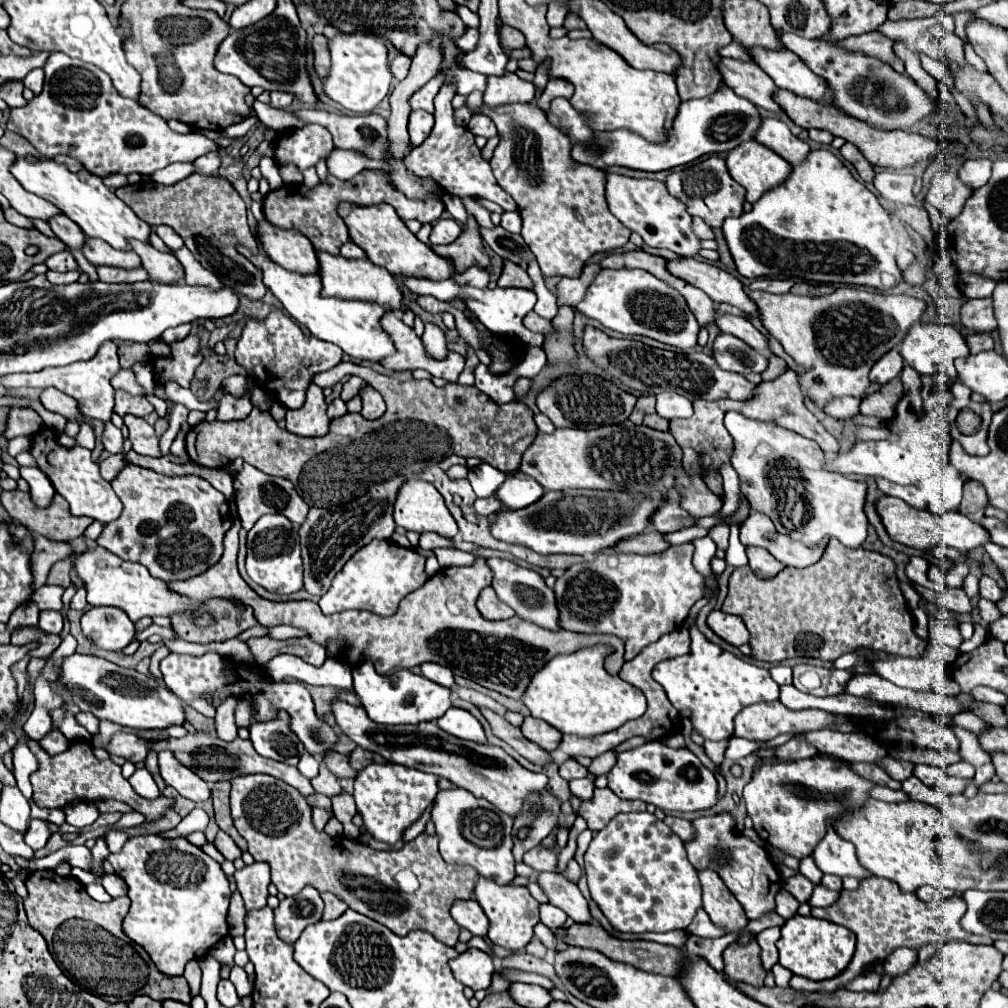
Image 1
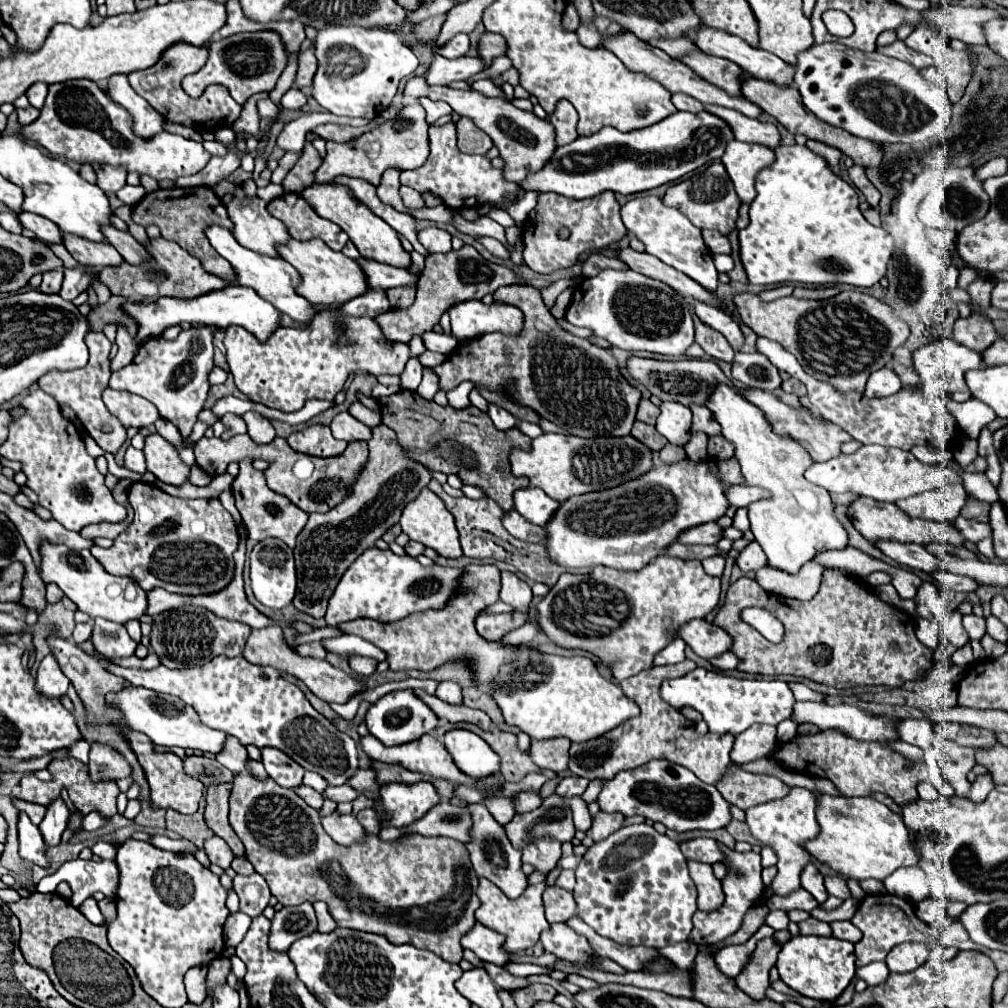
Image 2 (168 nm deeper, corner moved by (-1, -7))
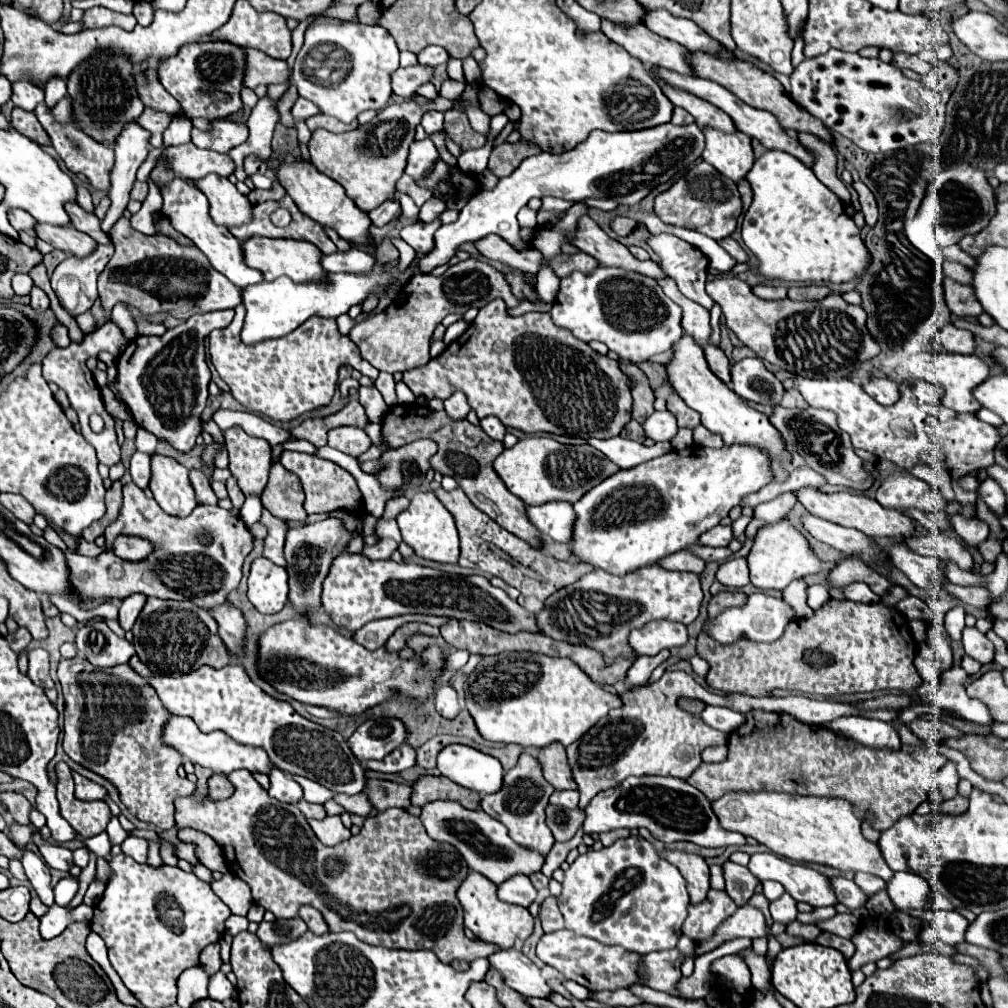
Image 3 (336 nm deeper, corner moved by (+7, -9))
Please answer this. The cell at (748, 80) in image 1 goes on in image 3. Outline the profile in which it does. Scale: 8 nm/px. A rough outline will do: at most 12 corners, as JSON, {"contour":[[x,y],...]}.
{"contour":[[602,18],[600,30],[646,68],[692,74],[688,50],[642,24]]}

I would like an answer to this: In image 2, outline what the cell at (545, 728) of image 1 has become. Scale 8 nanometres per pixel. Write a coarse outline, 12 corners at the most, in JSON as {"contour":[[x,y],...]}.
{"contour":[[532,740],[530,758],[544,770],[566,772],[570,740]]}

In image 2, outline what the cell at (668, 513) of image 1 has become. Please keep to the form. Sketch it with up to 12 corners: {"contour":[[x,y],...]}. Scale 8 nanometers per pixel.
{"contour":[[706,522],[684,530],[680,544],[716,544],[722,528]]}

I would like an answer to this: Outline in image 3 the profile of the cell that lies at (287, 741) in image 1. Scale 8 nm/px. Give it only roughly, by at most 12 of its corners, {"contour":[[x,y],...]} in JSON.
{"contour":[[274,768],[268,794],[278,802],[296,804],[302,788],[290,774]]}

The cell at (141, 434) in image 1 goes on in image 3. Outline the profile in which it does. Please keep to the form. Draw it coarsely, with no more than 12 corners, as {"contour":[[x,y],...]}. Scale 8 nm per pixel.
{"contour":[[154,454],[150,490],[170,516],[188,516],[196,494],[188,470]]}

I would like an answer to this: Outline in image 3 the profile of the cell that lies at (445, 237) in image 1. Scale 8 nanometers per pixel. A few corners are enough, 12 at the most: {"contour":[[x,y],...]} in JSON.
{"contour":[[440,218],[430,224],[410,224],[400,236],[416,250],[428,254],[434,248],[434,232]]}

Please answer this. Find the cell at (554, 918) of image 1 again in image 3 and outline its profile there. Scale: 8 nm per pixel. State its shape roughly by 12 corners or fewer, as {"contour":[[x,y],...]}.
{"contour":[[572,930],[536,956],[590,992],[646,984],[642,958]]}

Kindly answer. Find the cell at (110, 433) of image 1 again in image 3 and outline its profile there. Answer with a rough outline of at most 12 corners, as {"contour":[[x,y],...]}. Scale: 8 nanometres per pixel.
{"contour":[[136,452],[130,460],[132,480],[142,490],[150,482],[152,454]]}

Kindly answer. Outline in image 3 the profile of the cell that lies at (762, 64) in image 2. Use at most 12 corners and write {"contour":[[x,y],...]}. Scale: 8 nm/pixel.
{"contour":[[648,10],[642,24],[688,50],[732,56],[700,26],[666,10]]}

